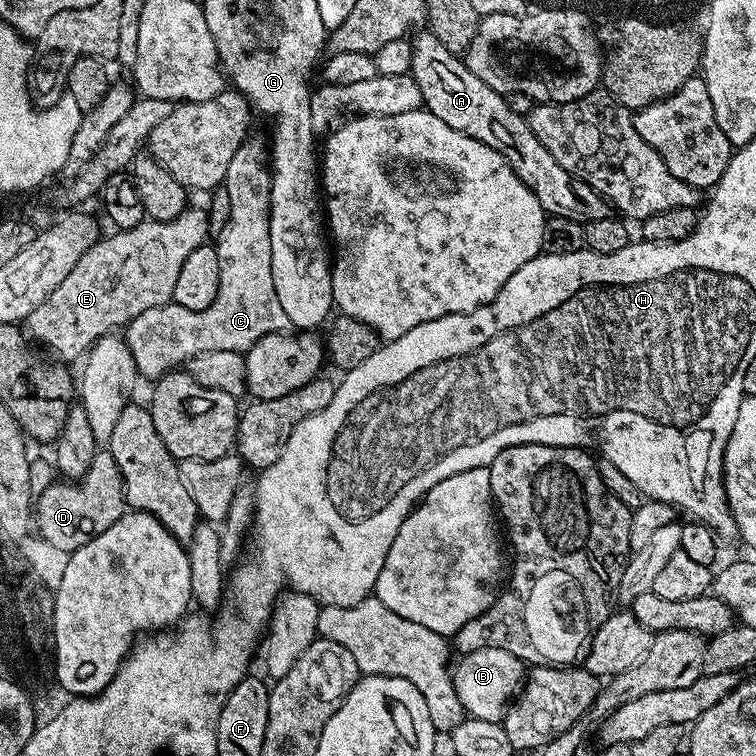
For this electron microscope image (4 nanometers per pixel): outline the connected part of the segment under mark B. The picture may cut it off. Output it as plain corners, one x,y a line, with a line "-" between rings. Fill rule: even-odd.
487,648
463,653
460,661
451,665
452,685
458,694
458,702
471,719
501,723
510,701
526,679
526,665
510,650

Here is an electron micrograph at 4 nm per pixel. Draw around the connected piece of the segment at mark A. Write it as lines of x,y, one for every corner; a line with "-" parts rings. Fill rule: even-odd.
420,30
411,37
412,67
410,75
418,82
418,90
422,90
424,108
434,118
442,118
450,130
458,130
470,138
478,138
478,142
486,142
506,162
510,162
510,170
526,182
526,186
538,198
545,213
549,217
573,220
582,225
589,224
594,218
606,218
613,215
614,209
604,197
599,196
586,182
572,176
558,162
554,162
554,154
534,138
534,130
530,130
527,119
523,115
510,110
500,93
490,90
478,74
468,68
467,63
459,55
451,53
446,46
429,30

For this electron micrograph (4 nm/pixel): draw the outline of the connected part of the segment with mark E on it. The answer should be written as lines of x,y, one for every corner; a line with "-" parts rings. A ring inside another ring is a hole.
189,206
182,214
169,220
145,218
138,226
122,228
113,233
113,236
108,236
105,240
104,237
97,239
96,244
90,246
90,250
82,254
82,258
78,258
78,266
74,266
74,270
70,270
70,274
62,278
61,284
52,291
50,298
46,298
46,302
42,302
38,310
28,315
27,335
37,345
45,344
46,347
53,348
61,361
79,361
101,336
123,329
134,318
138,318
138,314
154,310
154,306
172,303
174,282
182,270
182,262
186,262
186,257
209,239
208,213
203,207

